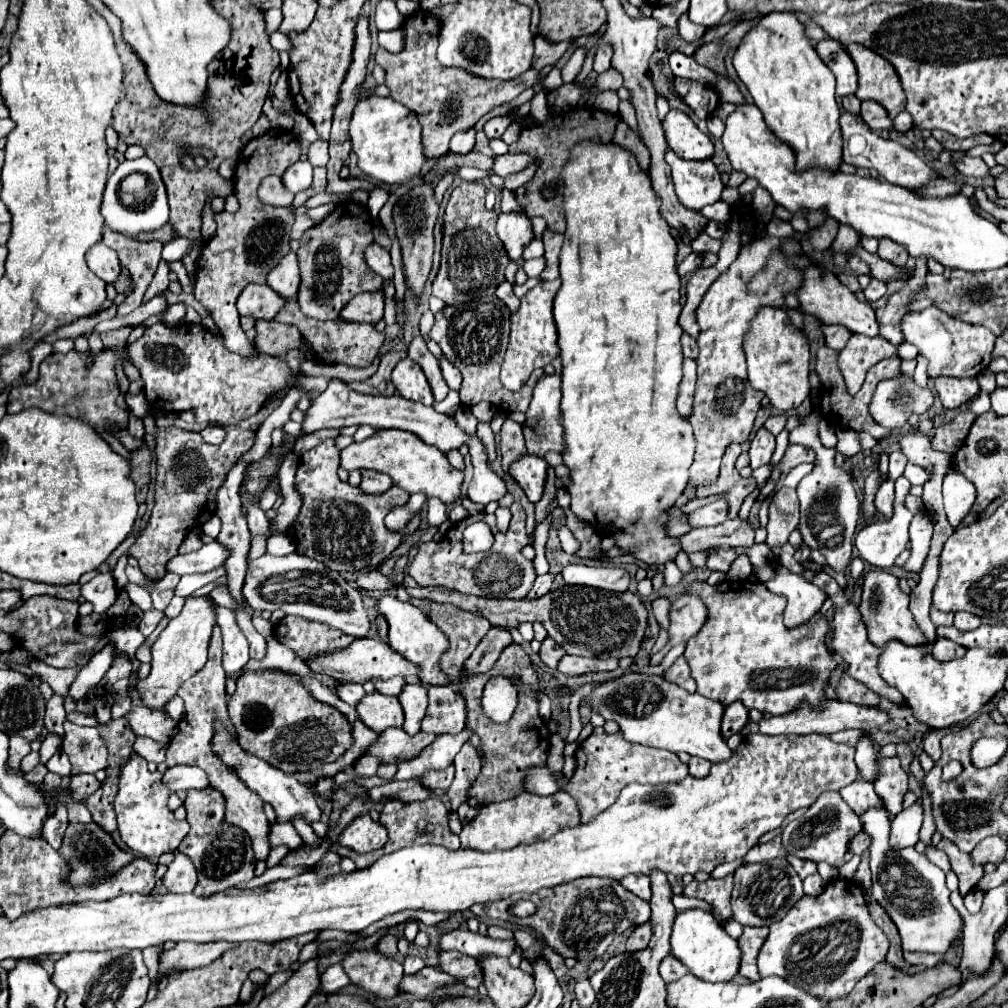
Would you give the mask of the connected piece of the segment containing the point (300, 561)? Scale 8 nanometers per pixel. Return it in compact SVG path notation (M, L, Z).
M270 553L248 563L246 585L242 589L252 609L276 611L282 609L286 615L298 615L310 621L328 623L352 637L366 637L370 631L370 611L360 601L360 591L348 583L338 571L324 567L320 561L290 553L286 557L274 557Z

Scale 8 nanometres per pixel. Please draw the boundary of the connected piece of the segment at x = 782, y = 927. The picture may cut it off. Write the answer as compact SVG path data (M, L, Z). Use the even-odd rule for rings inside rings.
M848 879L826 885L818 897L804 895L782 921L770 925L768 941L758 955L762 977L780 975L818 999L840 999L888 953L888 937L868 913L862 889Z

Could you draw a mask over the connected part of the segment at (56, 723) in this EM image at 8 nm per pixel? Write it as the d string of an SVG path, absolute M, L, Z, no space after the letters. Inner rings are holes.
M52 695L46 703L46 731L48 733L54 733L58 737L64 737L64 729L62 729L62 723L66 721L66 711L64 711L64 705L62 705L62 697L60 695Z

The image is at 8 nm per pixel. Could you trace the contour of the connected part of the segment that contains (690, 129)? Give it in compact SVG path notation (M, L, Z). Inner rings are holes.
M670 111L664 121L666 143L682 159L704 161L714 155L714 145L706 133L702 133L694 121L682 111Z

